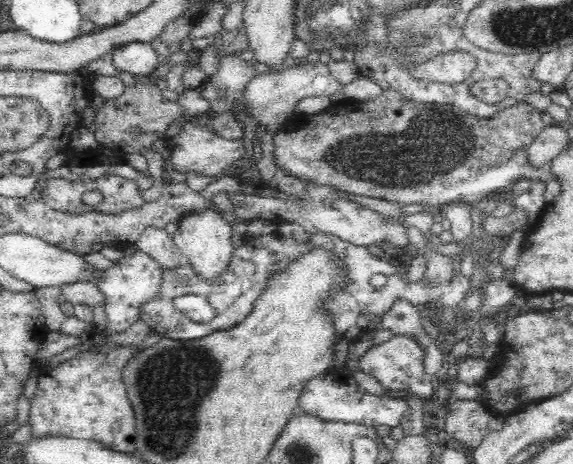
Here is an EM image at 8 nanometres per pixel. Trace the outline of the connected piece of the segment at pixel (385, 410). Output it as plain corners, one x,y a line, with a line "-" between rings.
337,369
326,370
304,382
299,393
299,403
304,411
318,415
324,420
359,424
365,427
384,424
394,428
400,425
404,413
410,410
406,399
390,397
387,394
382,396
370,394
360,388
352,373

